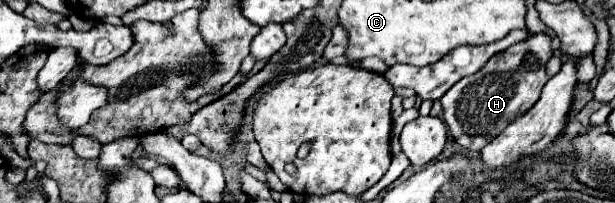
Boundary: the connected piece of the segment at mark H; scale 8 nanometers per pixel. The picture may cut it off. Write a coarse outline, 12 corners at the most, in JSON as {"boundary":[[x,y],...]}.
{"boundary":[[551,38],[495,54],[441,98],[455,142],[479,152],[549,80]]}

